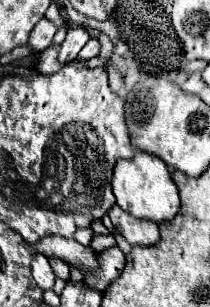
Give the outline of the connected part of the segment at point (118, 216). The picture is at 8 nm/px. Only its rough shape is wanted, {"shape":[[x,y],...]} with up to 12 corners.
{"shape":[[118,205],[108,211],[112,225],[130,245],[154,245],[158,225],[136,219]]}

